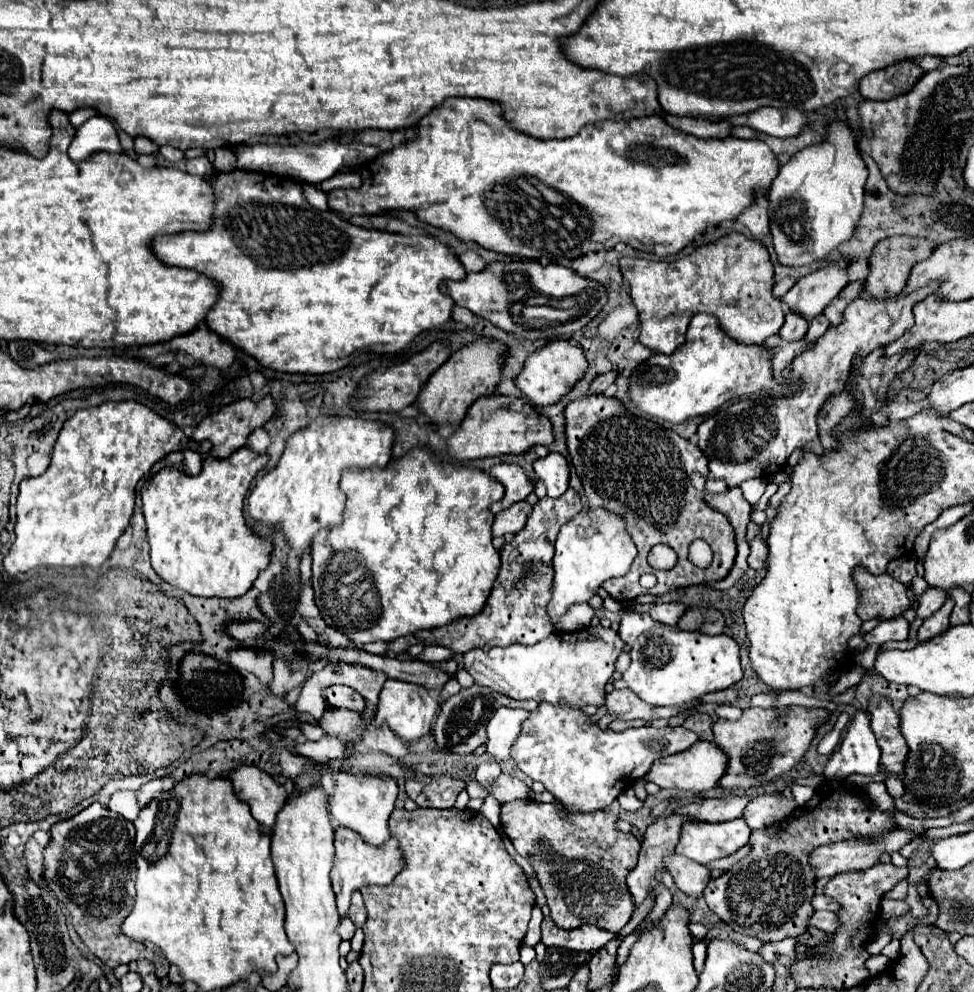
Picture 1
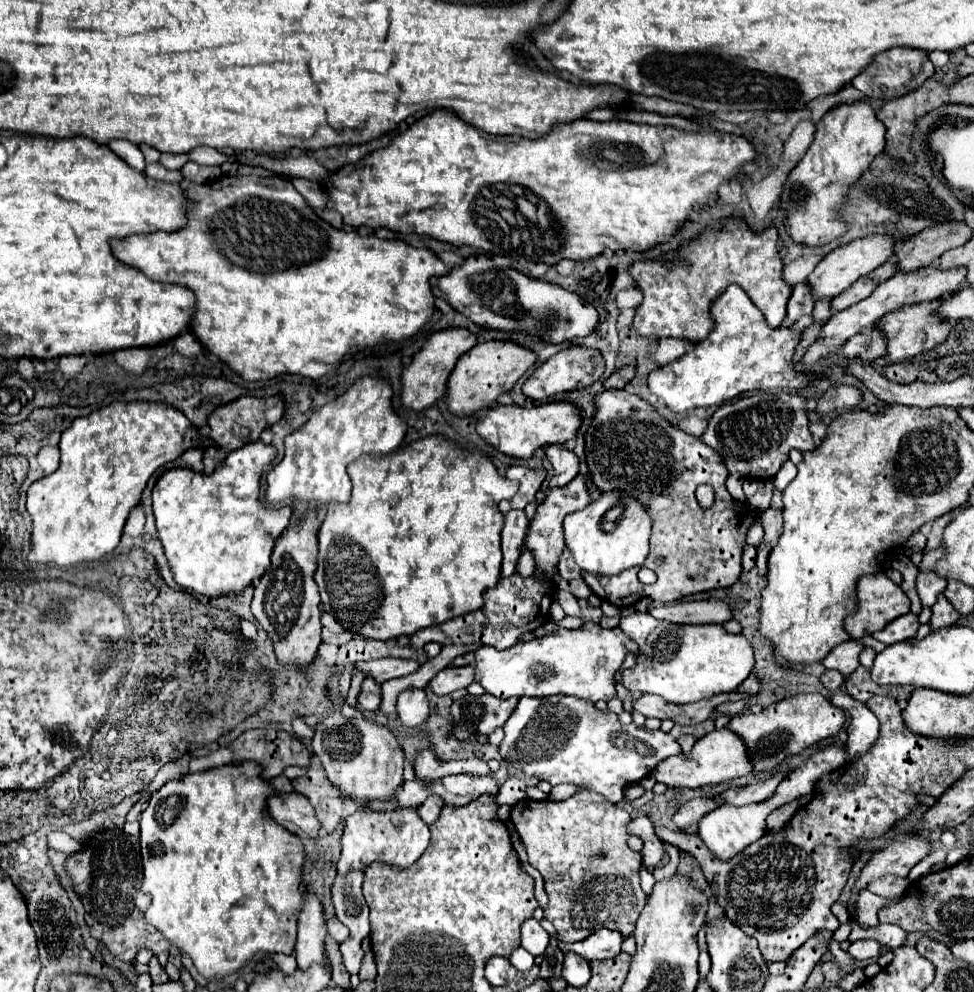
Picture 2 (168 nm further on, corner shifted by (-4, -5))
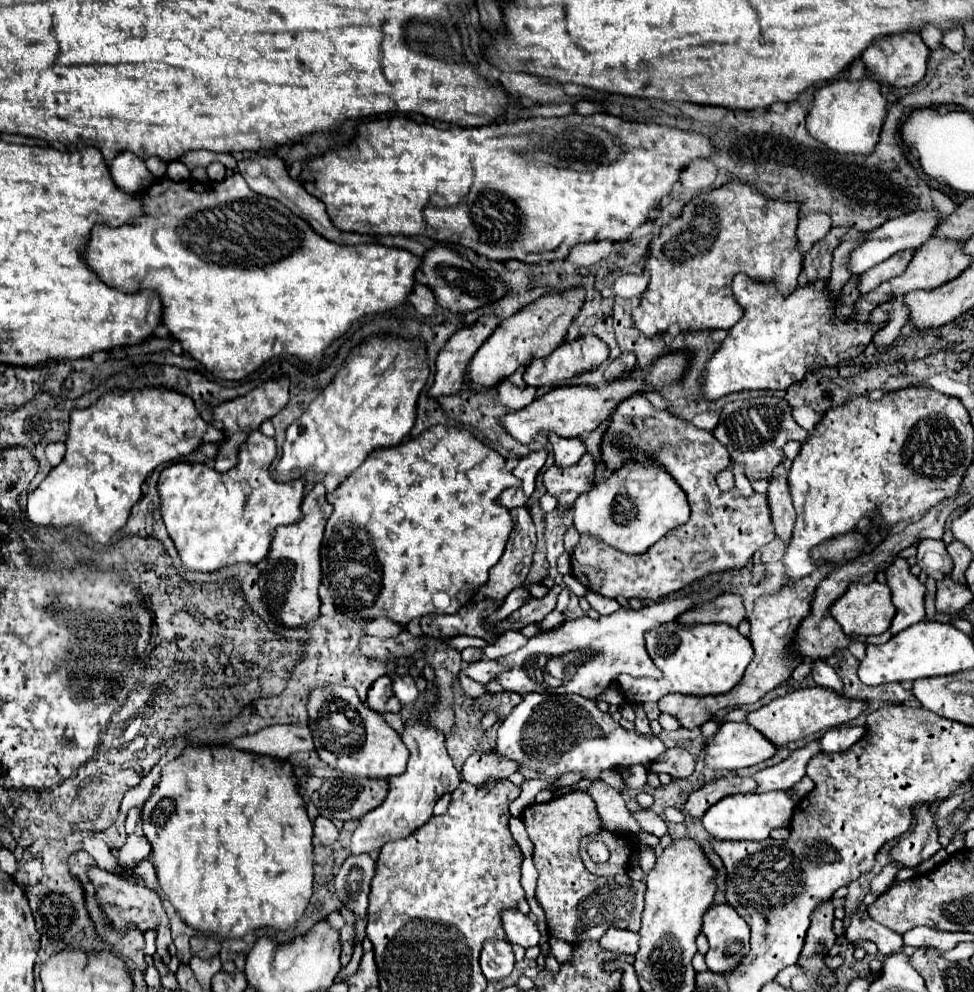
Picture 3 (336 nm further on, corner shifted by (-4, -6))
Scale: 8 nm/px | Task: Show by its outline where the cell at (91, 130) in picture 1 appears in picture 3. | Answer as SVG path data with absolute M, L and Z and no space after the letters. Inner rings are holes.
M122 151L110 163L110 173L114 175L114 183L118 183L122 191L130 191L130 193L146 191L154 183L154 177L146 169L144 161L130 151Z

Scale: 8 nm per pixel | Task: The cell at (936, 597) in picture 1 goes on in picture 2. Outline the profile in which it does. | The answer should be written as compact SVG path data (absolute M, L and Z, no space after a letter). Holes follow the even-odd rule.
M924 570L918 572L916 576L916 588L922 600L922 606L932 606L938 598L938 594L944 592L946 588L946 578L938 578L938 574L934 574L934 570Z

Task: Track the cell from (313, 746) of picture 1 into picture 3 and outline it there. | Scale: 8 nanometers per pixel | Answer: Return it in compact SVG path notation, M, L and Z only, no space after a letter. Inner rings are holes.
M352 687L314 689L308 701L310 729L316 751L332 769L366 779L386 779L402 775L408 763L408 749L400 735L372 709L364 707Z

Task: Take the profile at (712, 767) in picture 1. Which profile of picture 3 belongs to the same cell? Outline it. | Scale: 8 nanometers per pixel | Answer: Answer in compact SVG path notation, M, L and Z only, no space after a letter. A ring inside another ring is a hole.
M746 721L724 723L714 737L708 739L706 747L708 769L736 771L740 767L752 767L776 753L776 747Z

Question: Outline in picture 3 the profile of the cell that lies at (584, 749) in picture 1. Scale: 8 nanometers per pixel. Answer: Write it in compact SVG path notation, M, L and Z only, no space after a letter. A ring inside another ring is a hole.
M528 693L522 703L504 719L498 729L494 755L516 761L520 767L560 777L564 773L580 773L582 779L596 781L606 769L648 765L656 761L668 747L656 735L638 735L626 731L610 713L596 707L596 701L580 695L562 693Z

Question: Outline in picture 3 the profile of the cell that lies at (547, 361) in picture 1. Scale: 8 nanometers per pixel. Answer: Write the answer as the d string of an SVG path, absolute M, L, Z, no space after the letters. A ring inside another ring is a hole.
M594 335L578 337L576 341L562 343L548 357L534 359L526 371L524 381L530 387L556 387L576 375L598 369L608 359L608 345Z

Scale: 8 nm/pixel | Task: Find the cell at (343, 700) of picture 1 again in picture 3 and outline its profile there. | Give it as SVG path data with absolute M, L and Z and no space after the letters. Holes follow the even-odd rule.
M378 677L378 681L372 683L366 703L370 709L378 713L398 713L400 711L400 703L392 693L390 677Z

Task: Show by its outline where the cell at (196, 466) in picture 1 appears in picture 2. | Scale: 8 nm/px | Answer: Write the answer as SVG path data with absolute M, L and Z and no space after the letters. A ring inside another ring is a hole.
M280 394L276 396L266 396L266 398L256 398L256 396L240 396L238 400L230 402L230 404L222 404L218 406L210 416L208 416L208 426L210 426L210 438L216 442L216 446L208 448L206 458L204 458L204 472L212 474L222 460L226 458L226 454L230 454L232 450L242 448L244 444L250 444L254 440L260 438L260 432L272 424L276 424L284 414L284 398Z

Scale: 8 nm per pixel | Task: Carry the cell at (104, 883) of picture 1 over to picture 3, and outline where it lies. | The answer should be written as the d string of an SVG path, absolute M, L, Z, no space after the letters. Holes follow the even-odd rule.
M90 867L88 869L88 877L96 889L96 901L100 911L106 915L110 927L114 931L128 931L128 929L138 929L142 933L146 931L156 931L156 947L158 947L158 955L162 957L164 965L170 963L170 953L168 953L168 945L172 941L170 937L170 921L166 915L166 909L162 905L162 899L158 897L158 893L154 889L150 889L148 885L144 885L142 881L138 881L138 877L130 875L128 879L122 873L110 873L106 869L100 867Z

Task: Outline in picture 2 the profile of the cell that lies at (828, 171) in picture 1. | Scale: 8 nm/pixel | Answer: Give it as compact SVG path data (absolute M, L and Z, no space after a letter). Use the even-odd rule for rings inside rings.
M864 100L840 104L816 122L814 142L790 172L782 192L782 208L788 212L788 234L794 242L822 246L846 232L844 222L838 218L838 210L846 202L848 186L862 176L862 170L866 170L878 154L882 154L886 144L884 134L886 126Z

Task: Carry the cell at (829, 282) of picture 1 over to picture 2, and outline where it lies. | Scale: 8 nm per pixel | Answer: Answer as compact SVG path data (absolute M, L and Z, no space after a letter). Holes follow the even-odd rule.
M872 234L870 238L860 238L860 240L848 242L844 246L838 246L836 250L832 250L828 256L824 256L824 260L808 276L808 284L812 286L816 300L838 296L842 290L846 290L860 276L866 276L874 268L878 268L880 264L888 262L894 256L894 246L896 246L894 238L886 238L886 234Z

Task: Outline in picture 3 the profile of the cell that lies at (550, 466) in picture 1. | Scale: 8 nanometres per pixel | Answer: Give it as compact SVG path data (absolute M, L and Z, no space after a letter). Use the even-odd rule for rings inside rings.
M550 433L548 437L550 437L552 449L554 449L556 467L560 467L560 469L576 465L580 461L580 457L586 453L584 443L580 439L562 439L562 437L554 435L554 433Z

